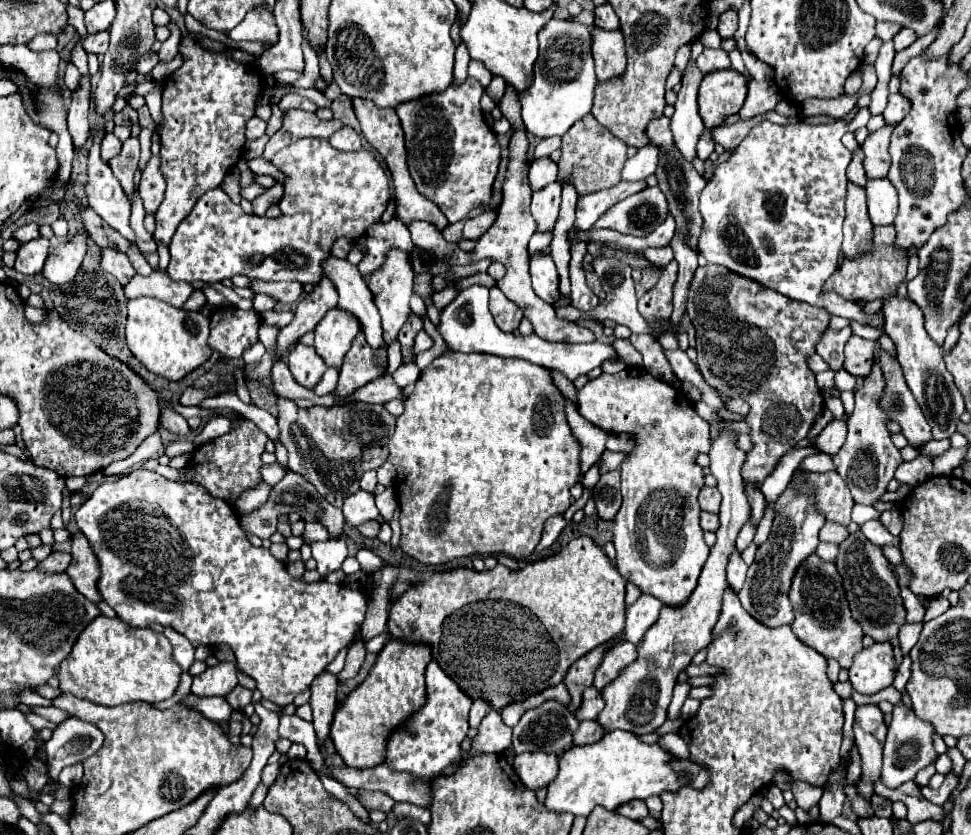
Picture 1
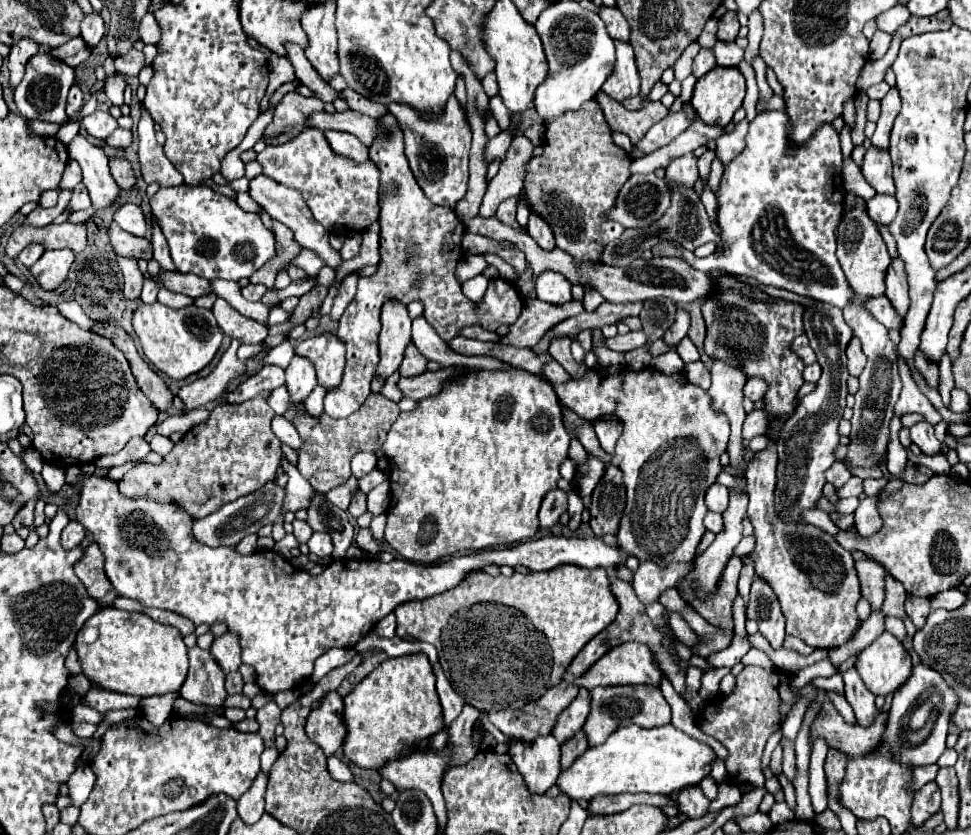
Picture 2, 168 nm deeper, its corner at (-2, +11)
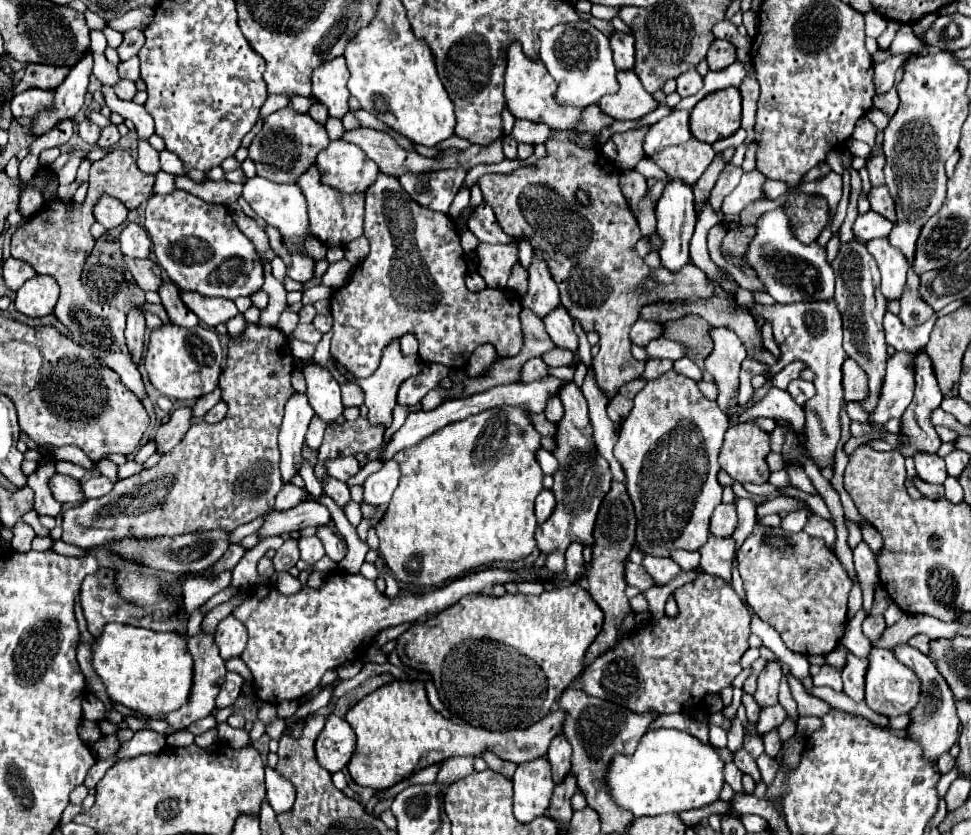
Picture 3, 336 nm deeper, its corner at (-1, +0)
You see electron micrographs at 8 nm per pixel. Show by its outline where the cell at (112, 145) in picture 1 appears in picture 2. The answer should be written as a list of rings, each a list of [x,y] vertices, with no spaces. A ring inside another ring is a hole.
[[[100,109],[94,111],[92,115],[84,117],[84,119],[80,121],[80,125],[82,125],[82,127],[84,127],[92,137],[102,139],[102,141],[118,129],[116,119],[114,119],[108,111],[100,111]]]

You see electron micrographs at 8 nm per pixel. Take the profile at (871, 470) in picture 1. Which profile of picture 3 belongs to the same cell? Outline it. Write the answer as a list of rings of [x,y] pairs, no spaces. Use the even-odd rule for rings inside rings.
[[[857,240],[841,246],[831,268],[837,276],[835,300],[837,300],[839,312],[843,316],[843,332],[845,332],[843,348],[845,348],[847,356],[851,356],[869,376],[869,398],[861,406],[871,416],[871,412],[877,404],[877,398],[879,398],[879,388],[883,384],[885,364],[889,358],[887,342],[885,342],[883,326],[881,326],[887,300],[883,300],[883,294],[879,292],[879,270],[877,270],[873,256],[867,252],[865,244],[857,242]]]

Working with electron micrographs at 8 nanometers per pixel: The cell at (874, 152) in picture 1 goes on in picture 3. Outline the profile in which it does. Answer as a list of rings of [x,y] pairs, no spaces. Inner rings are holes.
[[[879,186],[879,188],[871,188],[869,194],[869,202],[871,202],[871,210],[885,216],[887,220],[891,220],[893,224],[897,224],[897,214],[895,214],[895,204],[891,200],[891,194],[887,192],[887,186]]]

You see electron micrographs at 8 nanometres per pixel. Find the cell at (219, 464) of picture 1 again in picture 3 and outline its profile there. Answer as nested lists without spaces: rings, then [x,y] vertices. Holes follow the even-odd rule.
[[[251,306],[245,312],[247,328],[237,338],[231,338],[227,346],[227,364],[219,382],[221,400],[229,406],[227,416],[219,424],[205,424],[203,420],[191,424],[187,436],[183,436],[183,440],[171,452],[163,454],[153,468],[119,480],[107,496],[85,500],[83,504],[67,510],[63,514],[63,542],[91,550],[95,546],[107,544],[109,540],[125,536],[179,536],[217,528],[231,532],[237,526],[267,514],[275,506],[275,496],[283,486],[279,476],[277,432],[283,418],[283,406],[295,394],[291,386],[295,360],[287,336],[279,328],[261,326],[259,316],[259,308]]]

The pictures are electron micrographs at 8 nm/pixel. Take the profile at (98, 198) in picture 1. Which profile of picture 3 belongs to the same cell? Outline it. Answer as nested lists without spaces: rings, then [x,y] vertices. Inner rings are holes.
[[[127,224],[121,234],[121,252],[131,258],[149,258],[151,254],[151,240],[145,228],[137,224]]]

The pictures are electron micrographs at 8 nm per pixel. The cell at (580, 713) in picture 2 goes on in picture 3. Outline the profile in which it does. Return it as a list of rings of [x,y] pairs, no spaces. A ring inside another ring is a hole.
[[[563,734],[555,736],[555,740],[551,742],[547,760],[553,770],[553,782],[555,784],[563,782],[563,778],[569,774],[569,768],[571,768],[571,744],[565,740]]]

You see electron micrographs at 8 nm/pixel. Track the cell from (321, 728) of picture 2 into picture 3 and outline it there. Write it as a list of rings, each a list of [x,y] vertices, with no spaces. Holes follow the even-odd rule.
[[[331,714],[327,718],[323,732],[315,742],[319,764],[327,772],[335,774],[349,764],[353,750],[355,750],[355,732],[349,728],[349,724],[343,718]]]

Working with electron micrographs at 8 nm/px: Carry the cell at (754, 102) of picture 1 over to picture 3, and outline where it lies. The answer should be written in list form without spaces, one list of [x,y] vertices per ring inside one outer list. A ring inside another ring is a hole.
[[[727,164],[727,166],[723,168],[723,172],[721,172],[715,188],[711,190],[711,196],[709,196],[709,204],[711,204],[711,208],[713,208],[715,212],[721,210],[723,198],[737,188],[737,184],[739,184],[739,180],[741,180],[741,174],[743,174],[743,170],[741,170],[741,168],[735,168],[735,166],[731,166],[731,164]]]

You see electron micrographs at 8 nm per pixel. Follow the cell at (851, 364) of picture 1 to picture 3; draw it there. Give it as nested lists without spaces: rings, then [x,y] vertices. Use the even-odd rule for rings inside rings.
[[[851,358],[843,362],[843,392],[845,402],[861,404],[867,398],[867,374]]]

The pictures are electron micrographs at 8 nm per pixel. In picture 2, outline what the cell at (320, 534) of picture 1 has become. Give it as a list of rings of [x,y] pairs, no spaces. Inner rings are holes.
[[[294,519],[294,537],[300,541],[300,543],[306,543],[308,537],[312,537],[312,527],[306,523],[306,521],[300,521],[300,519]]]

